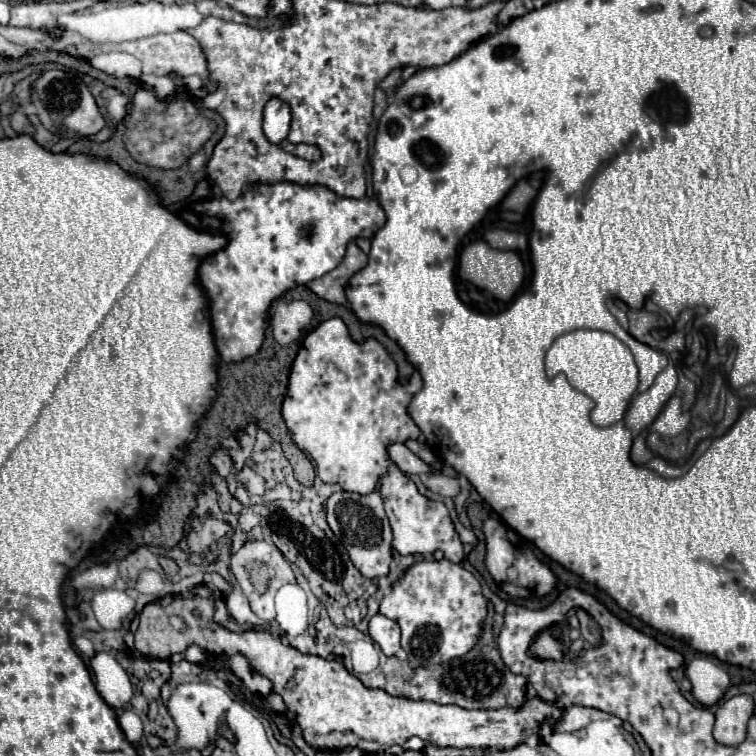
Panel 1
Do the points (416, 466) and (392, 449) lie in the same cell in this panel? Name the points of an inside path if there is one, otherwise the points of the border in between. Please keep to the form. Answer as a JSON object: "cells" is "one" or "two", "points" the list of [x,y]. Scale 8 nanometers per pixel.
{"cells":"one","points":[[412,461]]}

